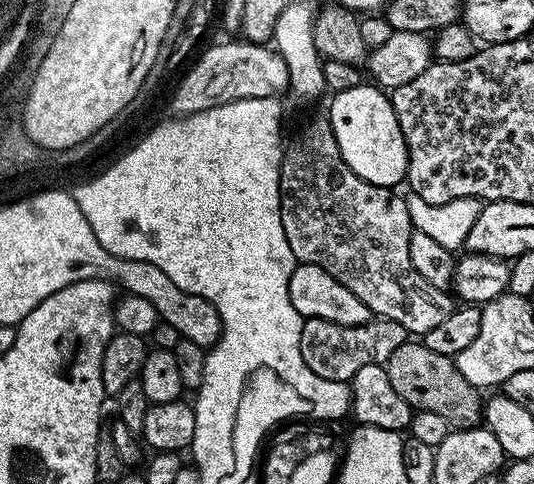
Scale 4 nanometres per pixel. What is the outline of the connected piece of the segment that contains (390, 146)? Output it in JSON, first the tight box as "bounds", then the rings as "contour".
{"bounds":[327,81,409,189],"contour":[[[365,81],[355,89],[336,92],[332,98],[327,118],[343,161],[371,185],[393,189],[398,186],[396,183],[404,184],[409,154],[403,129],[399,129],[399,117],[395,117],[392,98],[382,88]]]}

